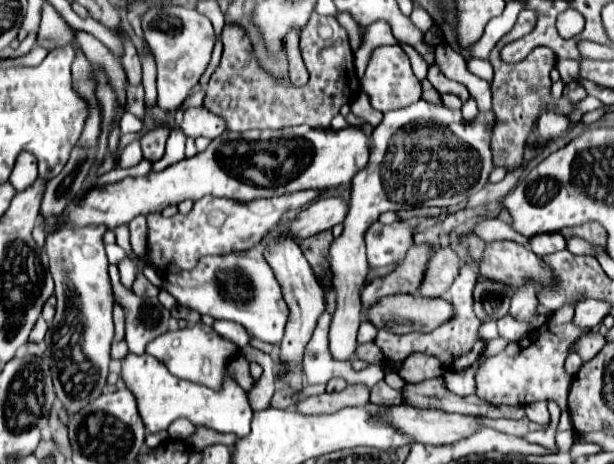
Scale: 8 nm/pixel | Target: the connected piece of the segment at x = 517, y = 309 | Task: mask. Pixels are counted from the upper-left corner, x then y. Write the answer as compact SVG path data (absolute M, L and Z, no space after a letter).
M527 281L523 287L517 289L517 293L513 295L513 303L511 303L511 315L523 321L531 321L533 327L543 325L547 319L543 315L539 315L539 303L537 303L537 283L535 281Z

